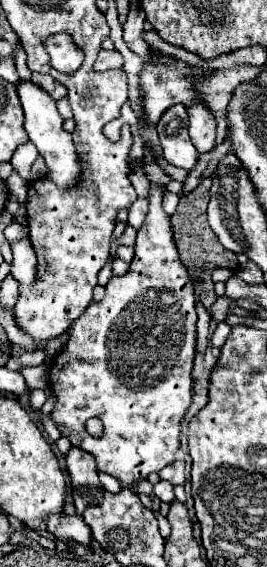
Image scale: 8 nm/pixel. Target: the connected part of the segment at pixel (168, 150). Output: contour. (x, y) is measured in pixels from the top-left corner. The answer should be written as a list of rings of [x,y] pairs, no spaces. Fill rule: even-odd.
[[[175,104],[167,108],[157,124],[163,154],[169,164],[191,170],[197,160],[199,152],[189,138],[189,114],[185,104]]]

